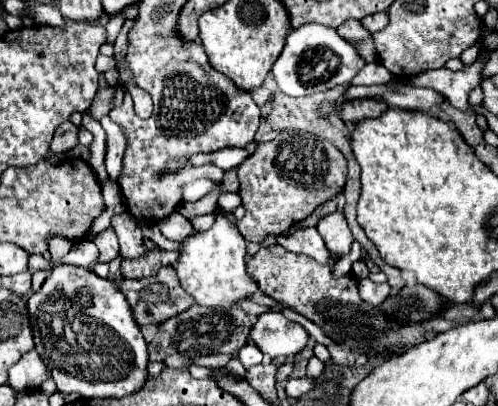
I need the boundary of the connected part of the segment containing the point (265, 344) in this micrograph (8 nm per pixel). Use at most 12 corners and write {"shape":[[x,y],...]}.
{"shape":[[271,310],[257,318],[251,340],[263,354],[299,354],[309,334]]}

